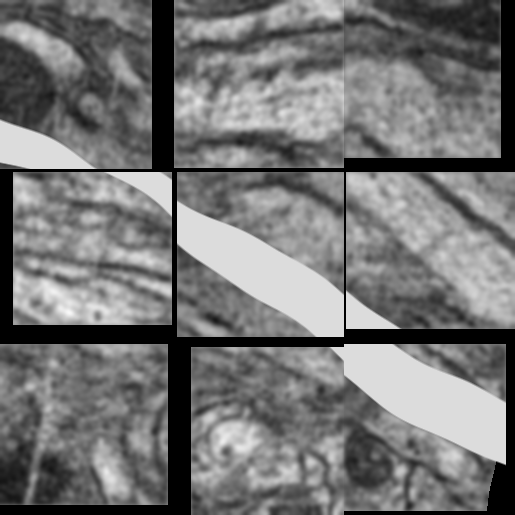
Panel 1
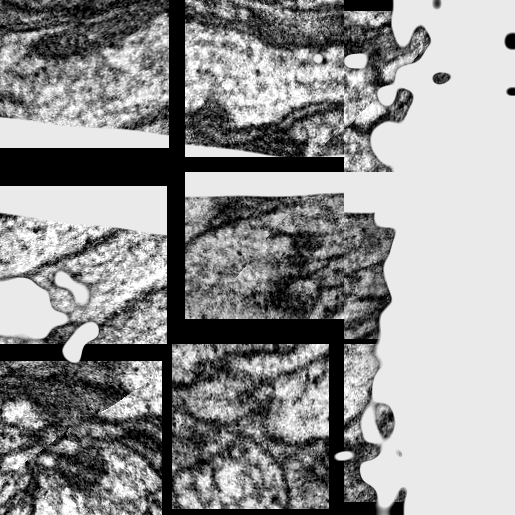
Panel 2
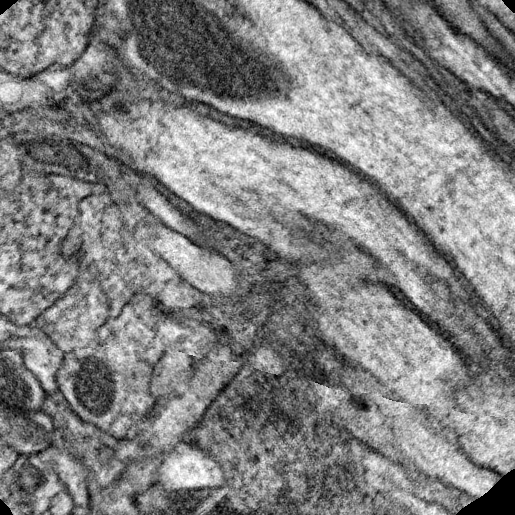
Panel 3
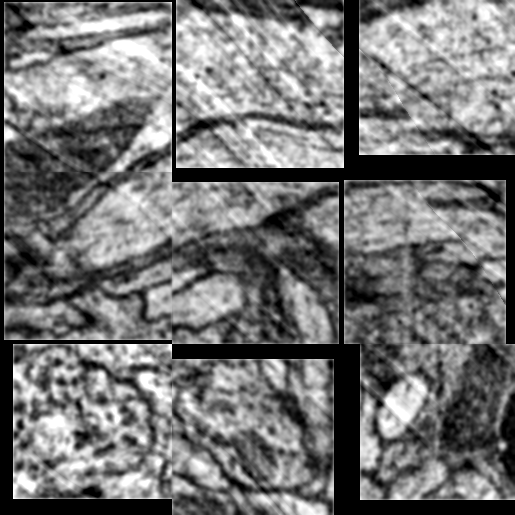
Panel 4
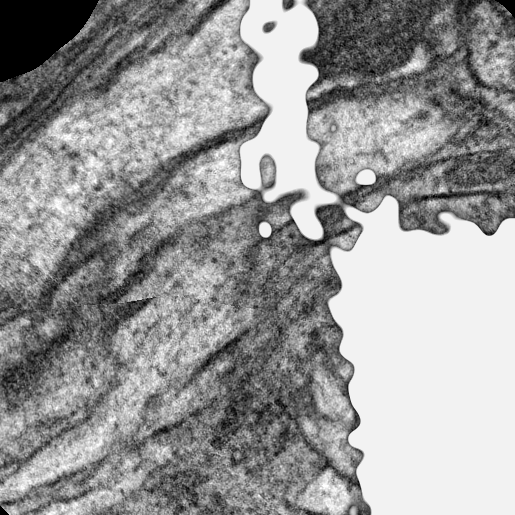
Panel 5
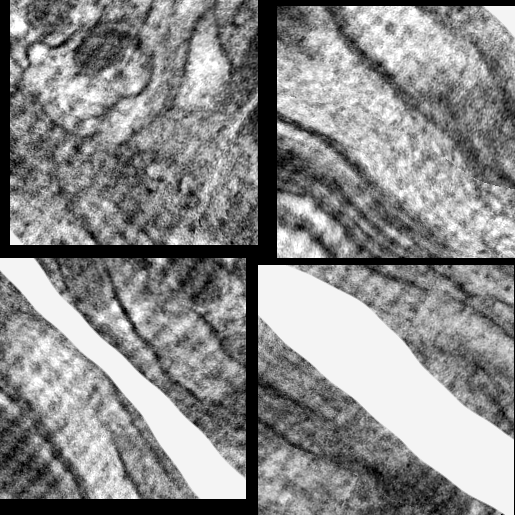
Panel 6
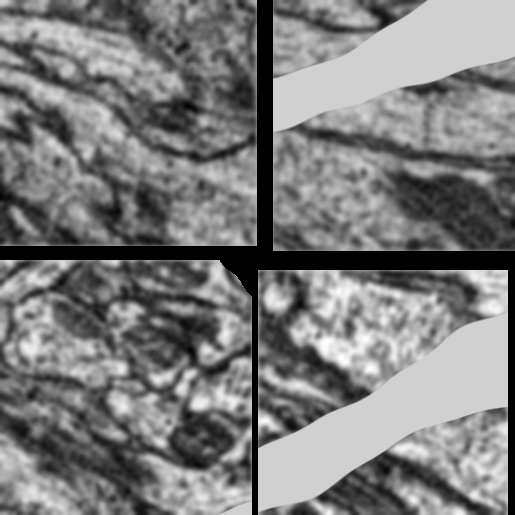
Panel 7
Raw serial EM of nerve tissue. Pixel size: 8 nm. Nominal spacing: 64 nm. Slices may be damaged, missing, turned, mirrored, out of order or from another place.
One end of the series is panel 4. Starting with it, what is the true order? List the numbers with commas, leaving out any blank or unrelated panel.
4, 3, 5, 6, 7, 1, 2

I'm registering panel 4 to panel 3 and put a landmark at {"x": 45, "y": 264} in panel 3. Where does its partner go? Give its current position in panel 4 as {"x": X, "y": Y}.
{"x": 102, "y": 413}

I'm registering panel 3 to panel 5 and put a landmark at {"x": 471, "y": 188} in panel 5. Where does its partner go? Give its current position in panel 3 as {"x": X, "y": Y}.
{"x": 65, "y": 171}

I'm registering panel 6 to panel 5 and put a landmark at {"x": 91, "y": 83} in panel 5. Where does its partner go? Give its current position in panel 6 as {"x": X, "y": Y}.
{"x": 410, "y": 243}

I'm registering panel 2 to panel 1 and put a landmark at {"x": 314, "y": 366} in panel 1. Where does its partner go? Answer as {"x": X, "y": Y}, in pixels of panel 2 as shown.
{"x": 185, "y": 363}

